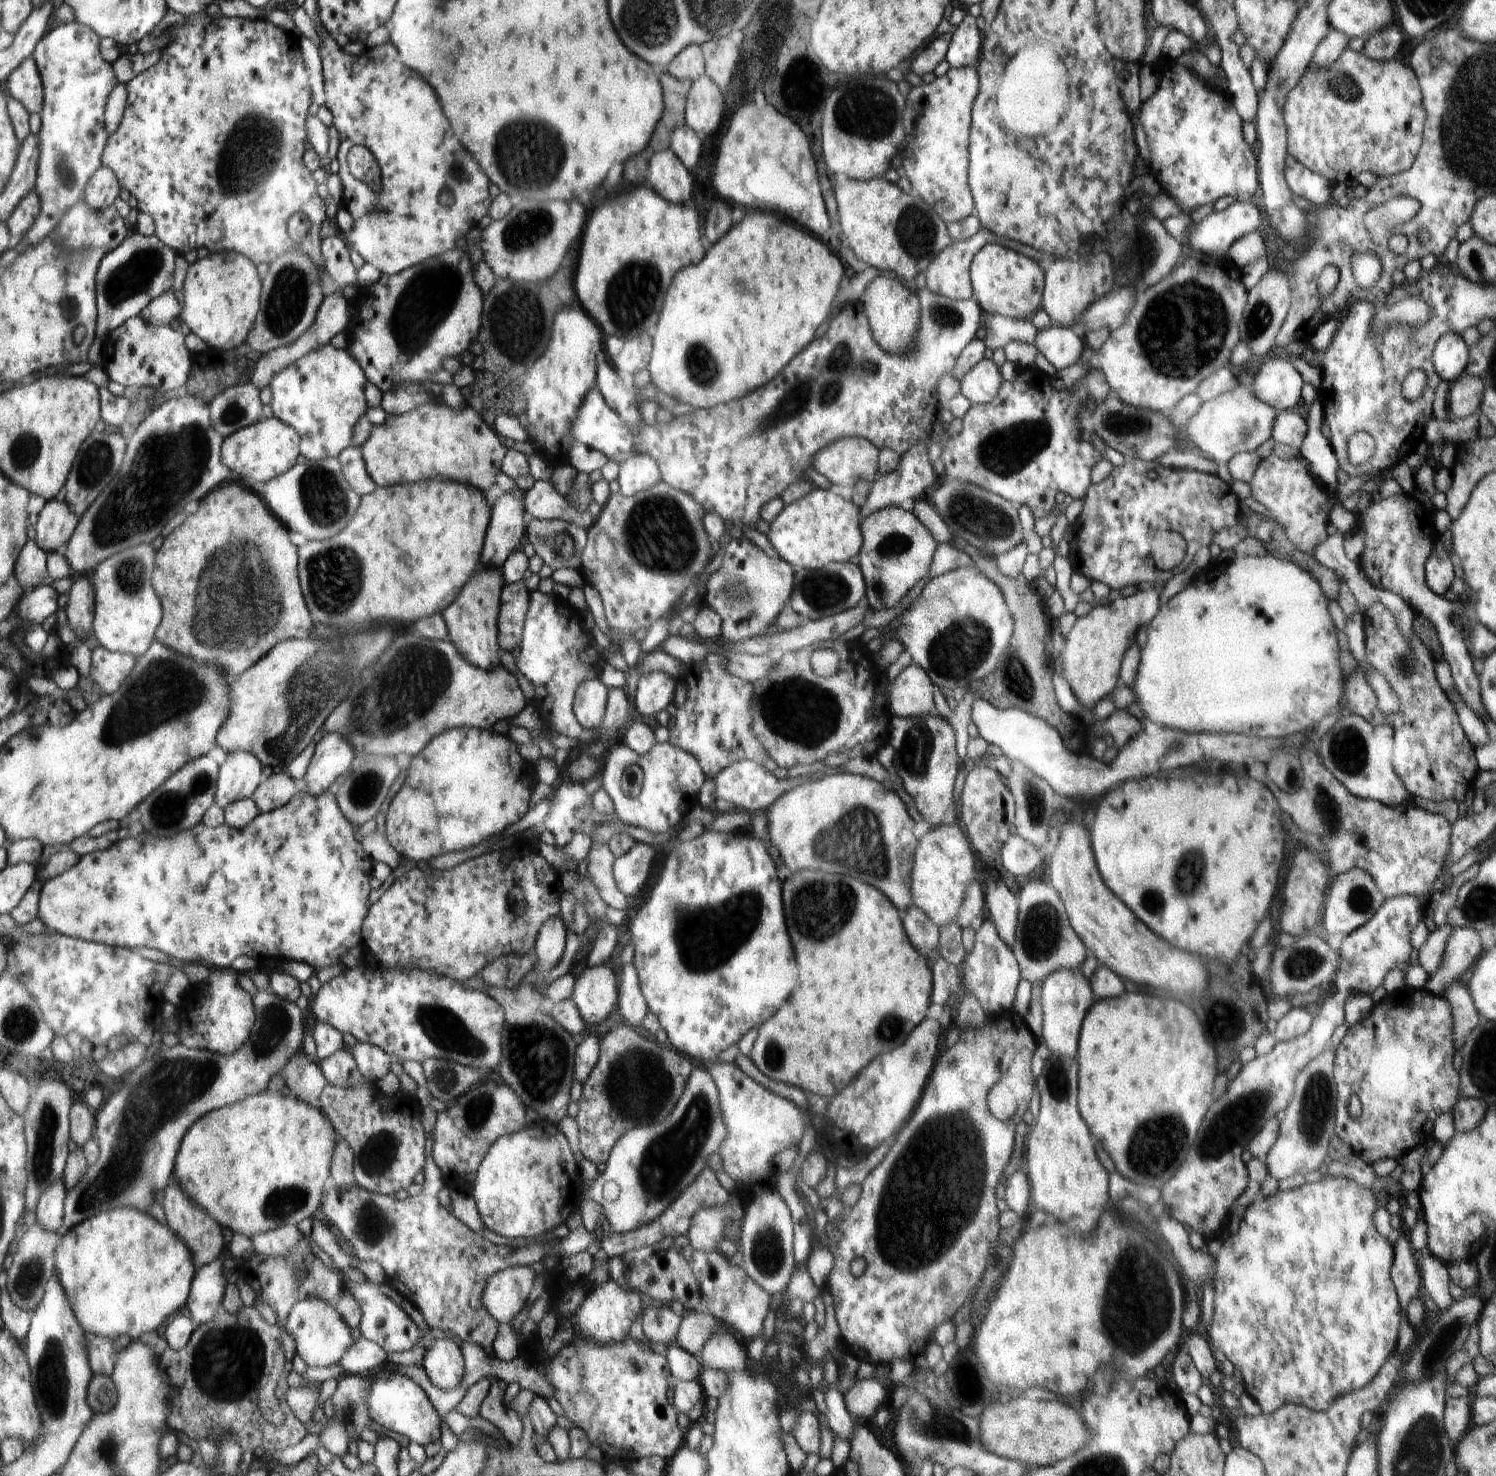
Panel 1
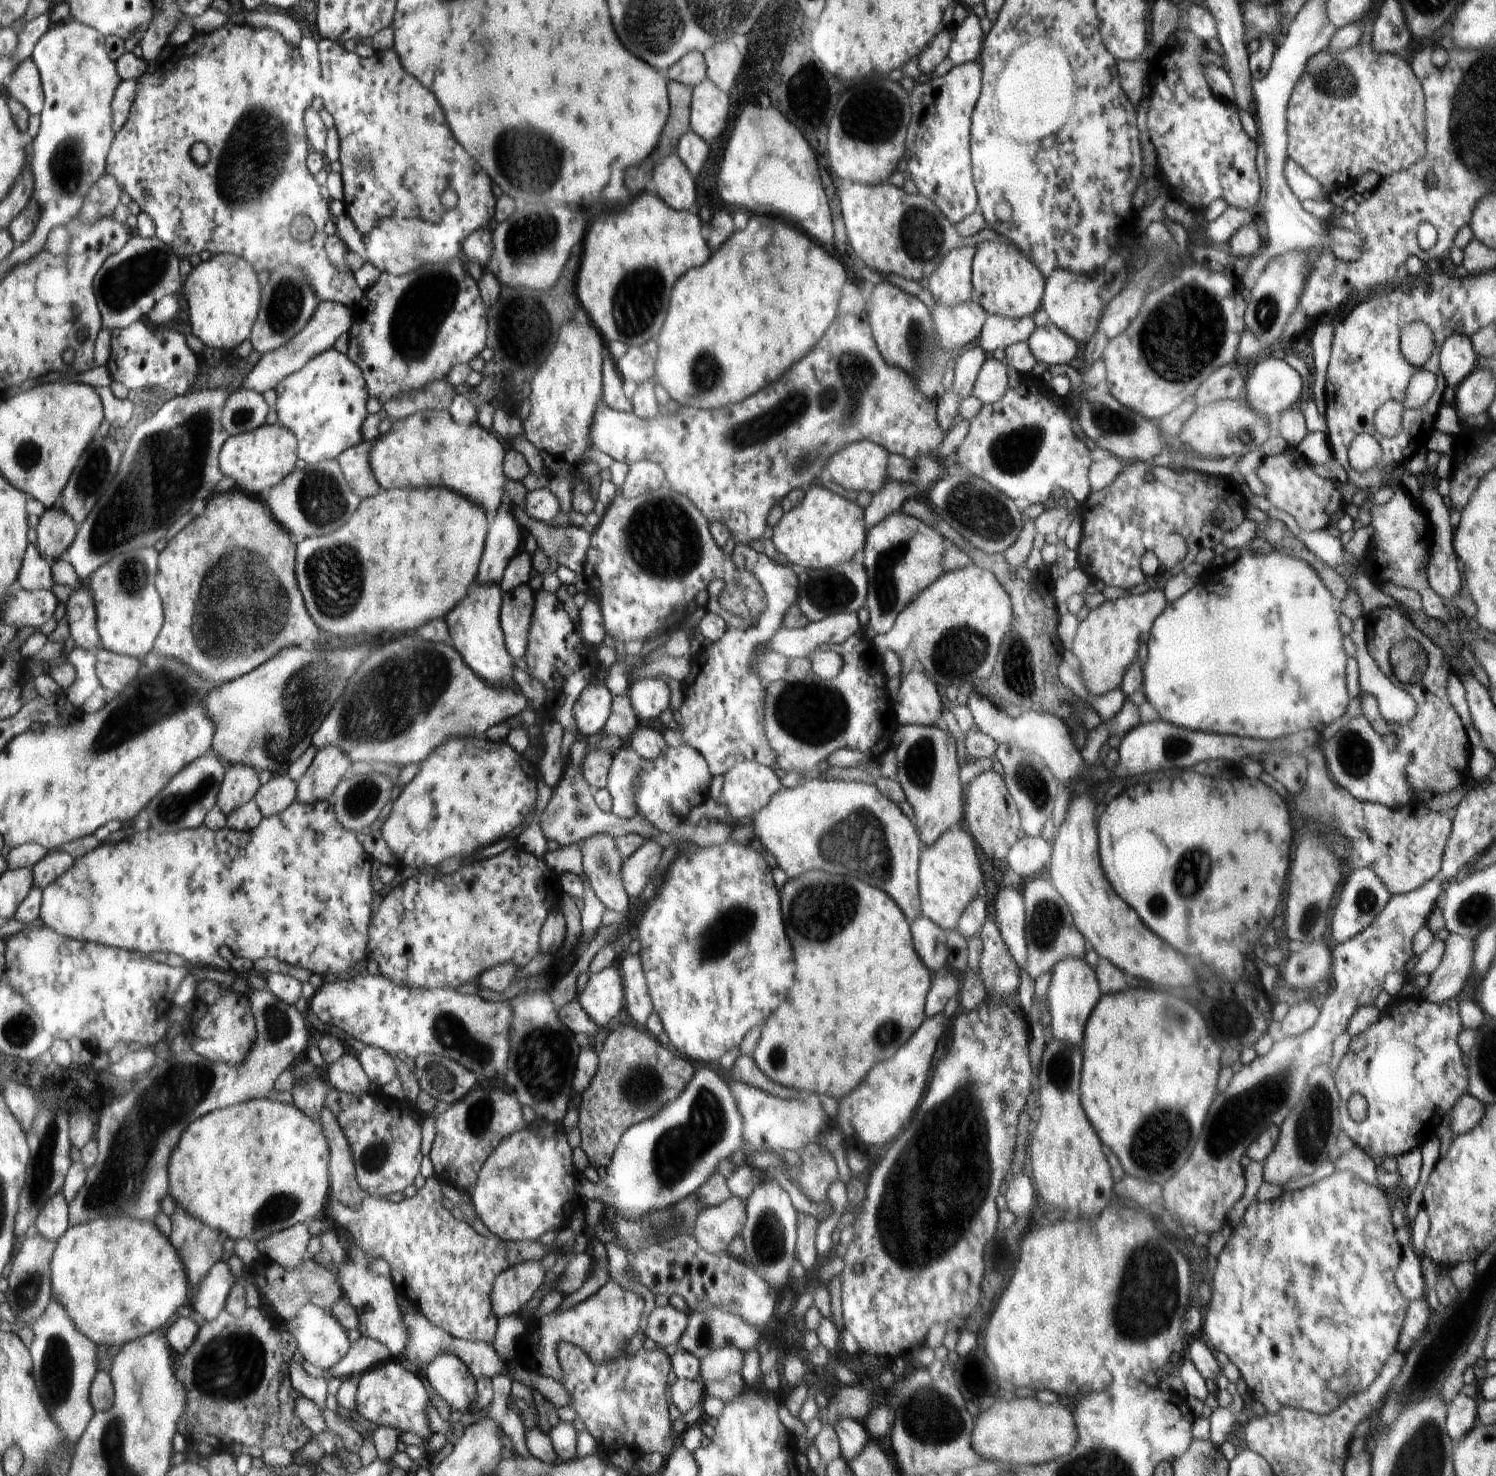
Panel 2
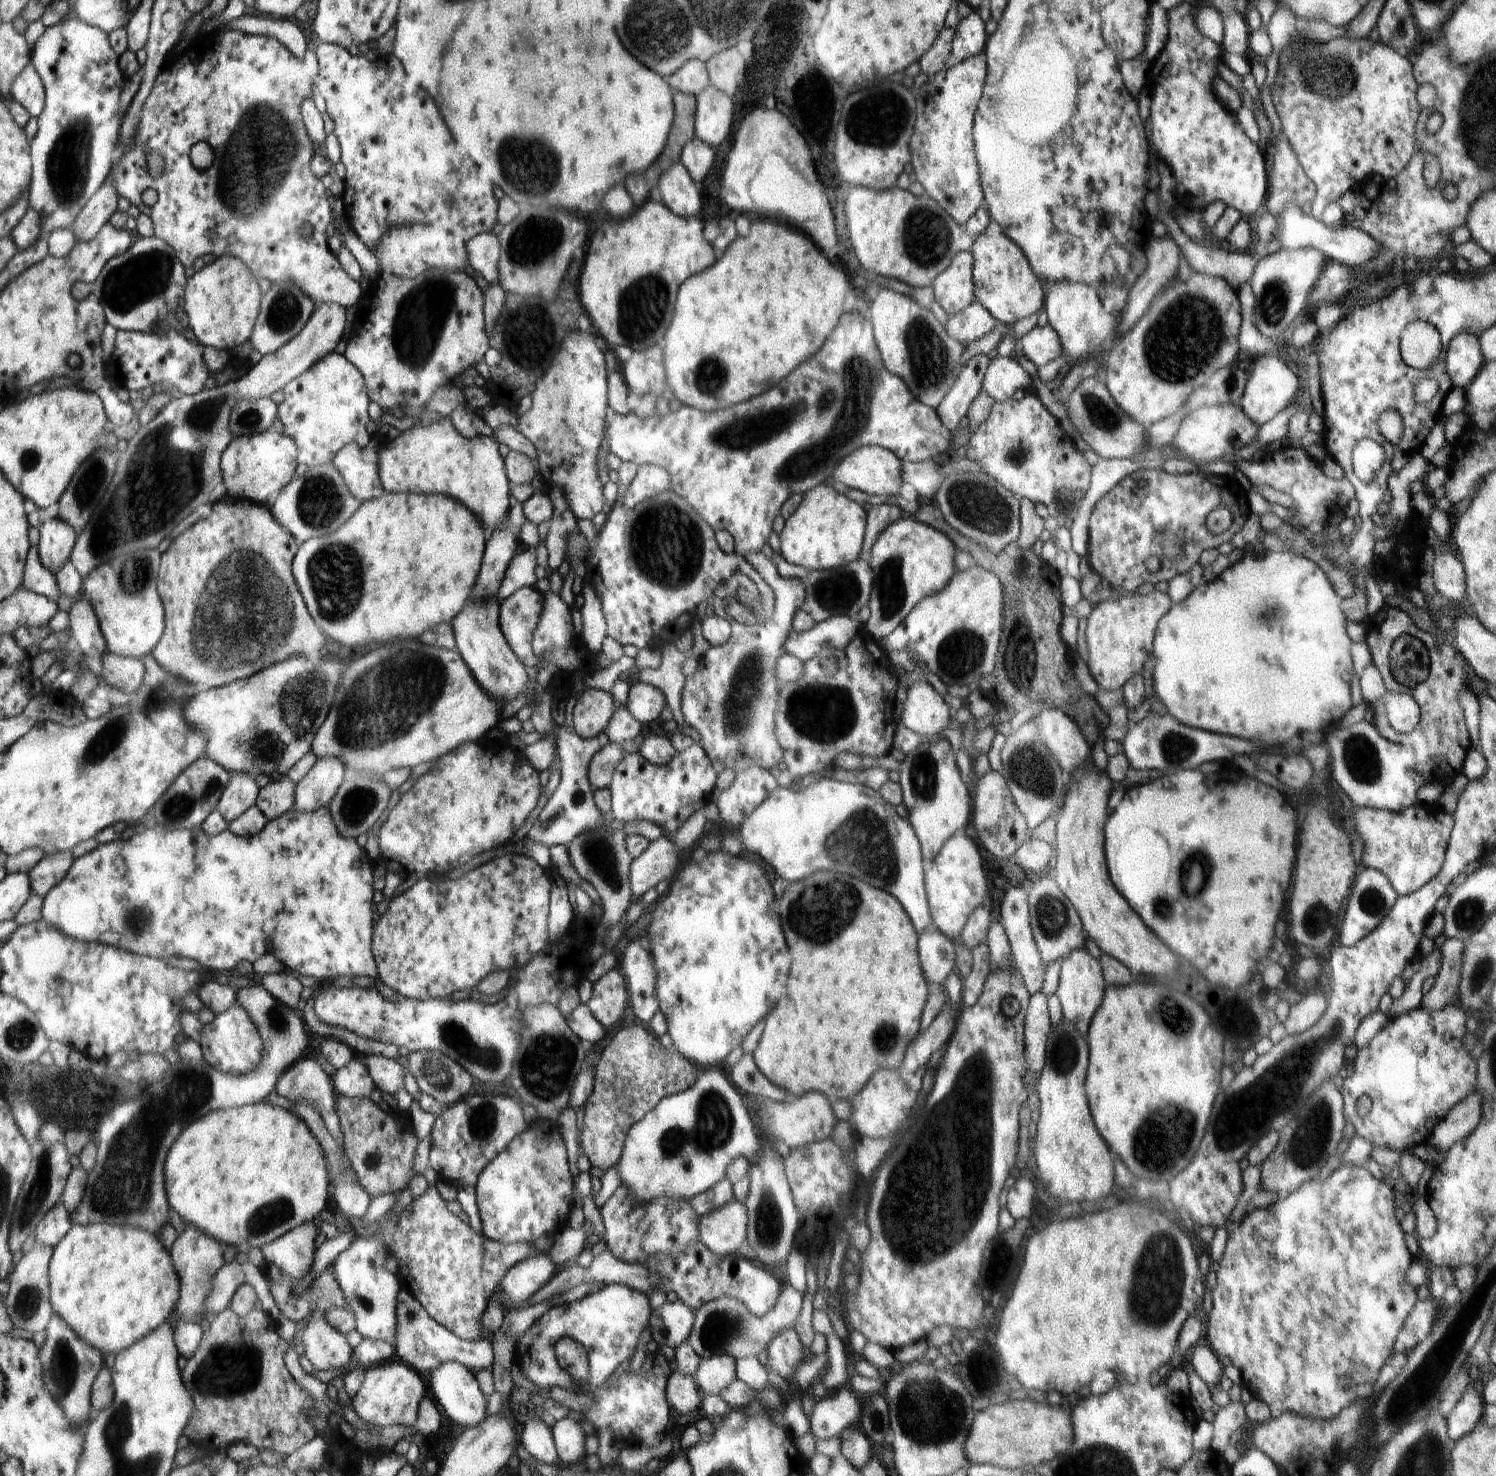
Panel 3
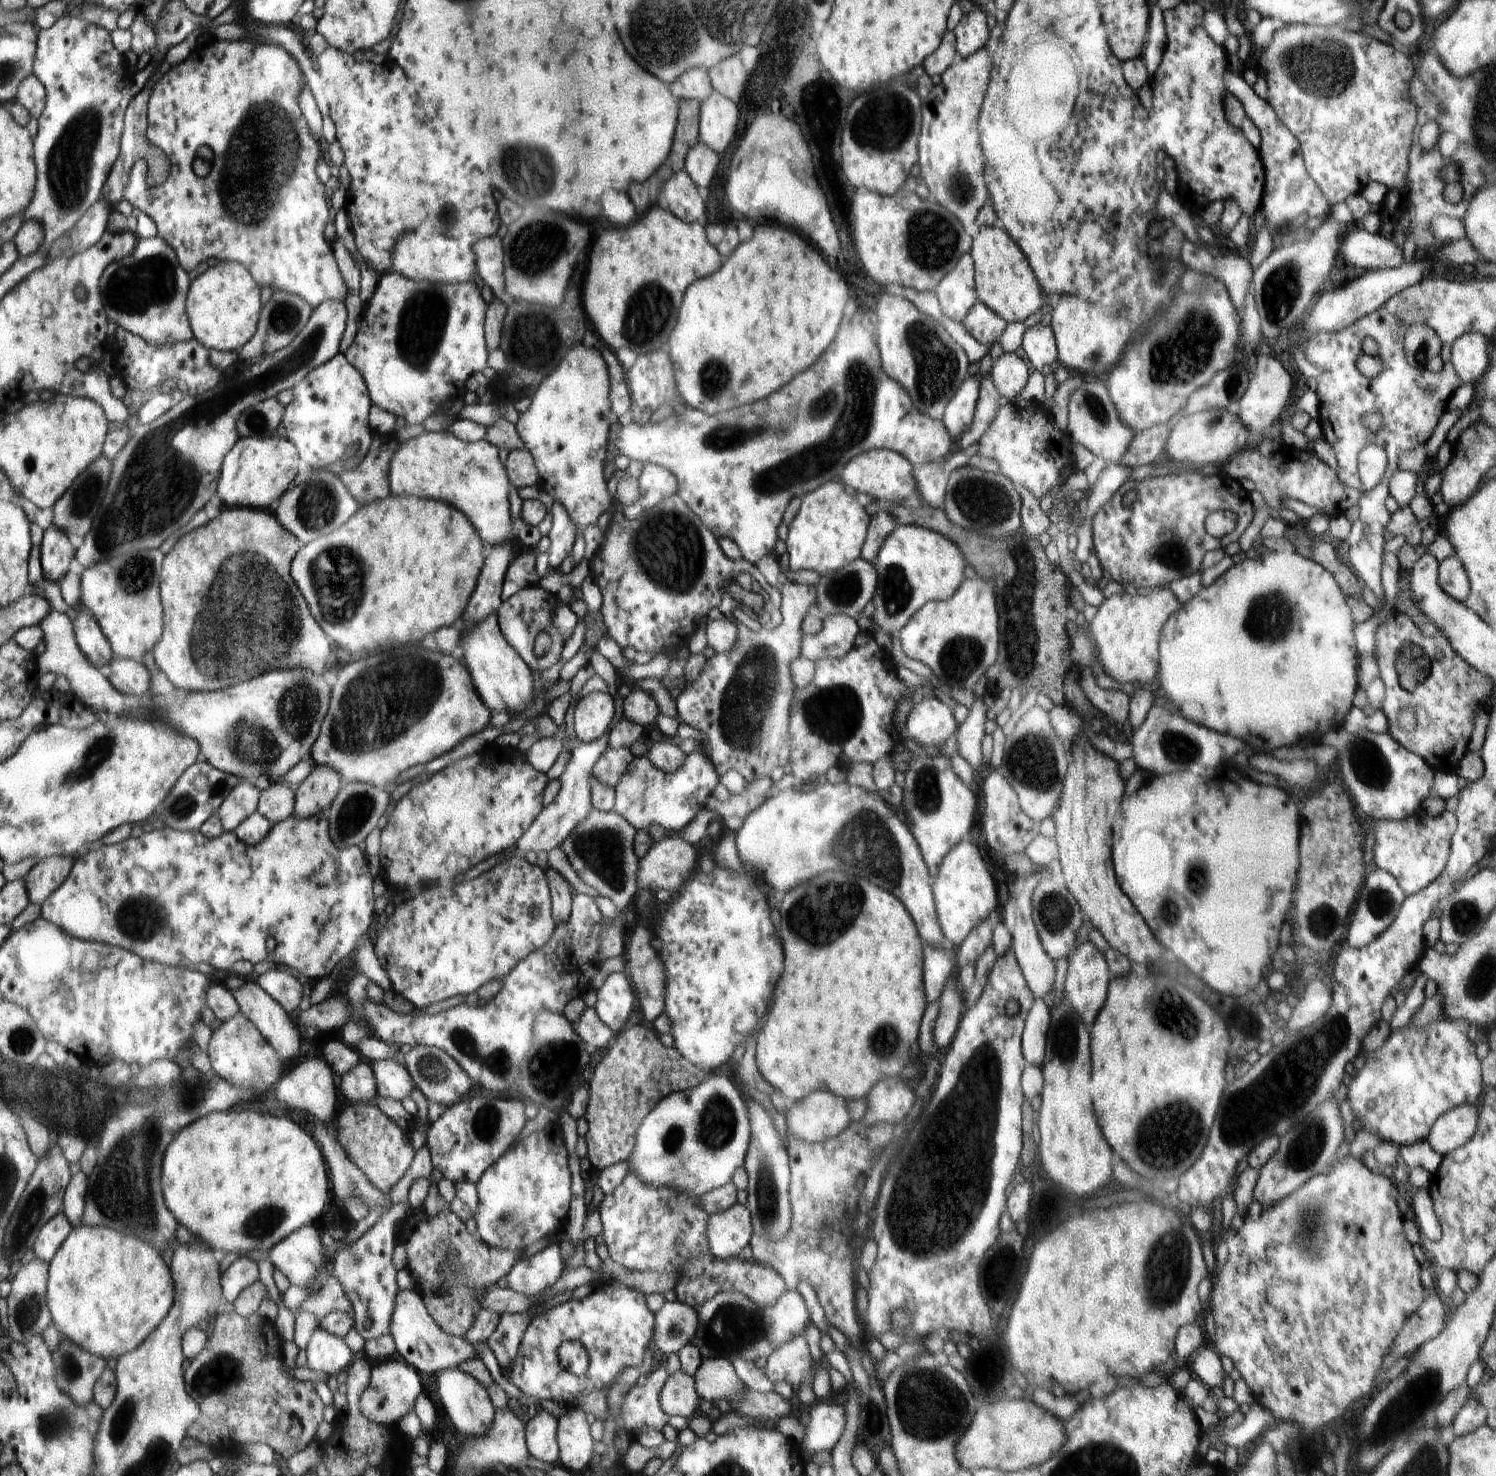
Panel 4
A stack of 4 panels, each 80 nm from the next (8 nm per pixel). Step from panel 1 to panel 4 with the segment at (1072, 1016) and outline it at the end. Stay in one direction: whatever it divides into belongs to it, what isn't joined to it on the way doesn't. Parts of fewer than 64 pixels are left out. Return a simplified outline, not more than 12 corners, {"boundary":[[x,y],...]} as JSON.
{"boundary":[[1090,942],[1068,958],[1063,994],[1090,1030],[1111,974]]}

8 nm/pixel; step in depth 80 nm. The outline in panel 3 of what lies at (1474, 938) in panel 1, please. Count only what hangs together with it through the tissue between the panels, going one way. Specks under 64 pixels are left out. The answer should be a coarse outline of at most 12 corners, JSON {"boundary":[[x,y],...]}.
{"boundary":[[1446,939],[1420,1010],[1457,1004],[1464,943]]}

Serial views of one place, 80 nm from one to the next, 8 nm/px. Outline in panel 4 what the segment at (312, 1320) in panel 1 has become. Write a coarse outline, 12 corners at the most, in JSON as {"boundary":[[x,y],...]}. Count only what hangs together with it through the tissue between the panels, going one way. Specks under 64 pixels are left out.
{"boundary":[[318,1326],[307,1367],[336,1375],[350,1364],[343,1338]]}

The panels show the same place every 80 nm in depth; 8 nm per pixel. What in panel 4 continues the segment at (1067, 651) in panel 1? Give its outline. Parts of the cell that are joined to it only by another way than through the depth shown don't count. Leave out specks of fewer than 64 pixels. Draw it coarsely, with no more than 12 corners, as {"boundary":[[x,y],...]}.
{"boundary":[[1168,586],[1104,599],[1089,626],[1118,682],[1158,676]]}

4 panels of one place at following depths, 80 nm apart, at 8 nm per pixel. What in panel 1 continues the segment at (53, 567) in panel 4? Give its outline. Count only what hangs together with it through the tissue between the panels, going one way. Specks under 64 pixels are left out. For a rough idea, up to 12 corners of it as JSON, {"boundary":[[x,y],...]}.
{"boundary":[[46,501],[35,525],[46,554],[63,551],[78,521],[65,501]]}

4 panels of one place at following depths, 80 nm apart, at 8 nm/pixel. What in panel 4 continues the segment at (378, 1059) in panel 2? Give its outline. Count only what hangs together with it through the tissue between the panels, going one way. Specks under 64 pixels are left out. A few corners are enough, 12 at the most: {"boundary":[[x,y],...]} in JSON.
{"boundary":[[394,1059],[373,1061],[378,1095],[398,1102],[416,1085]]}

